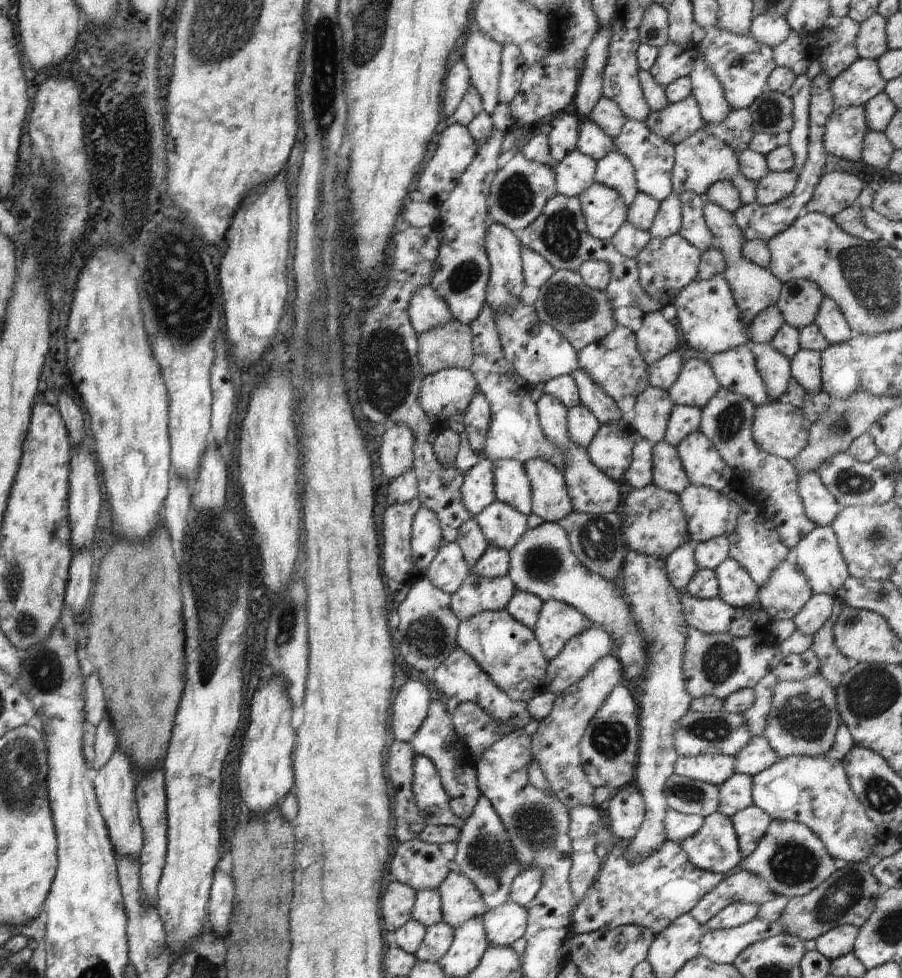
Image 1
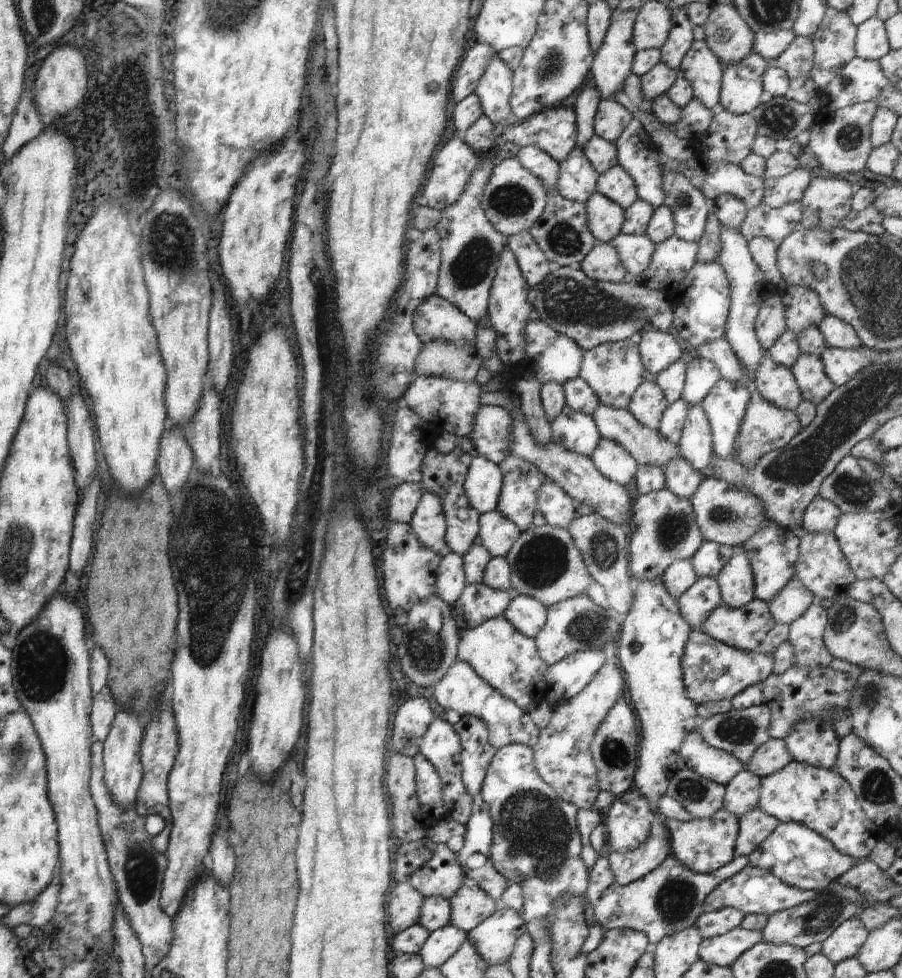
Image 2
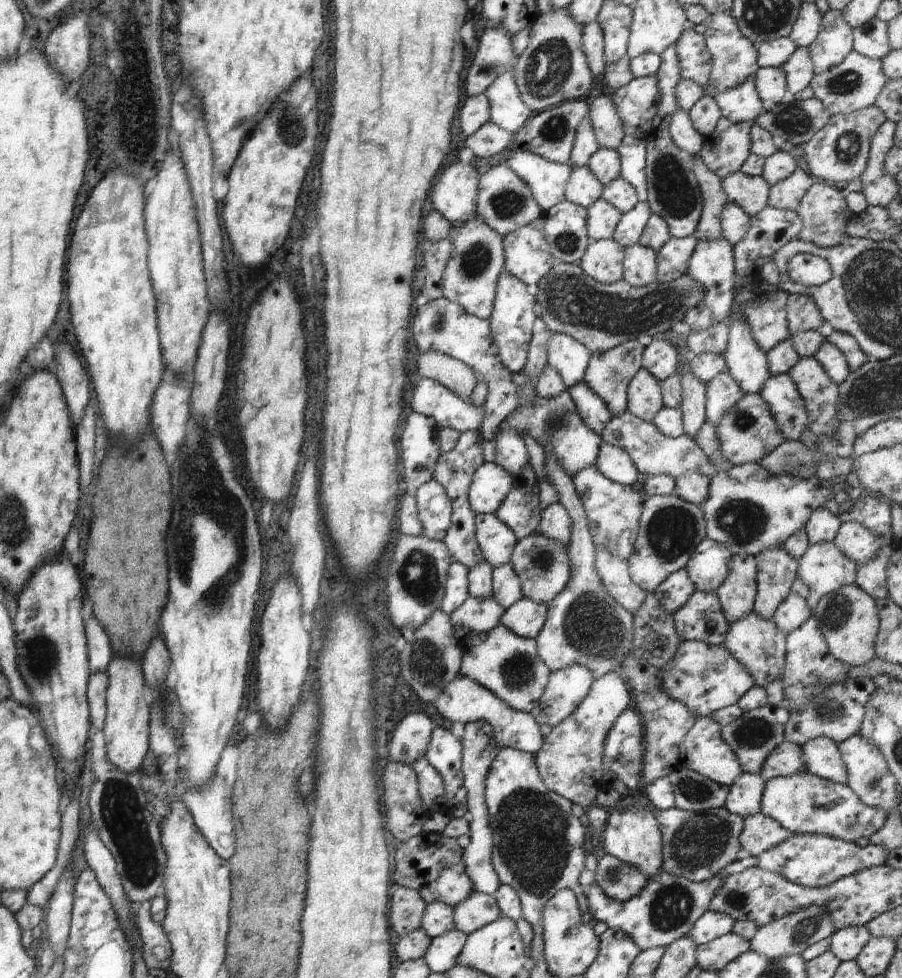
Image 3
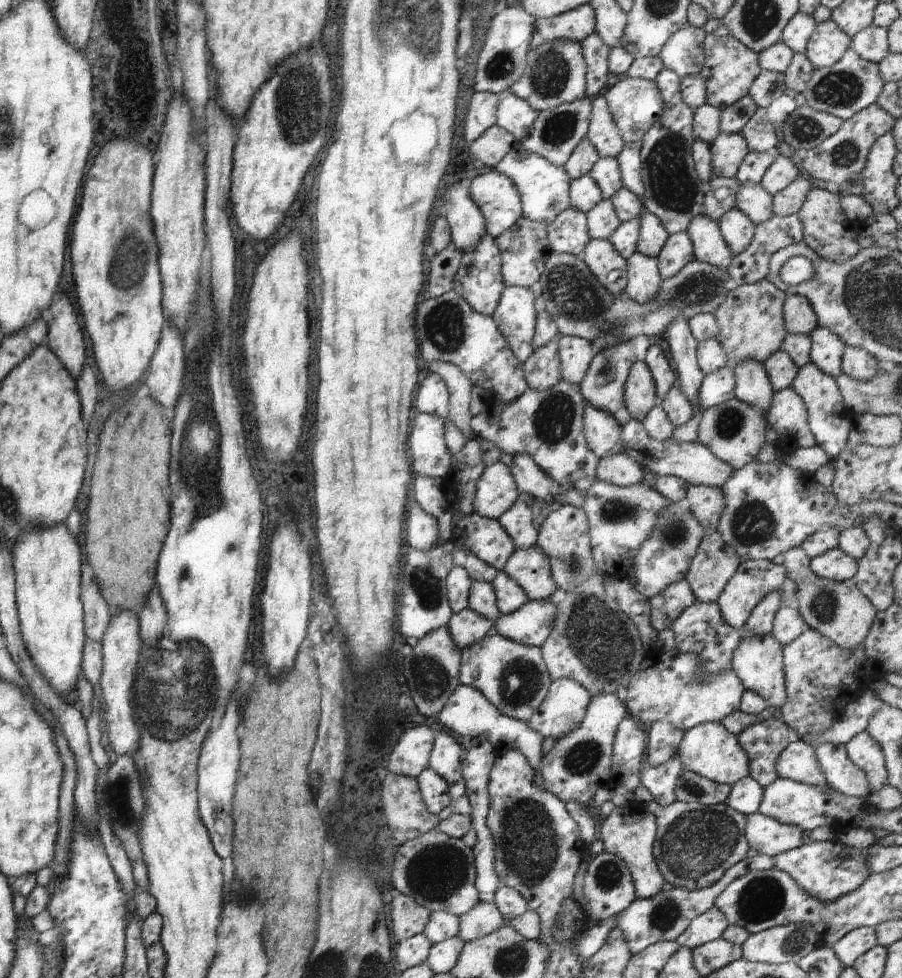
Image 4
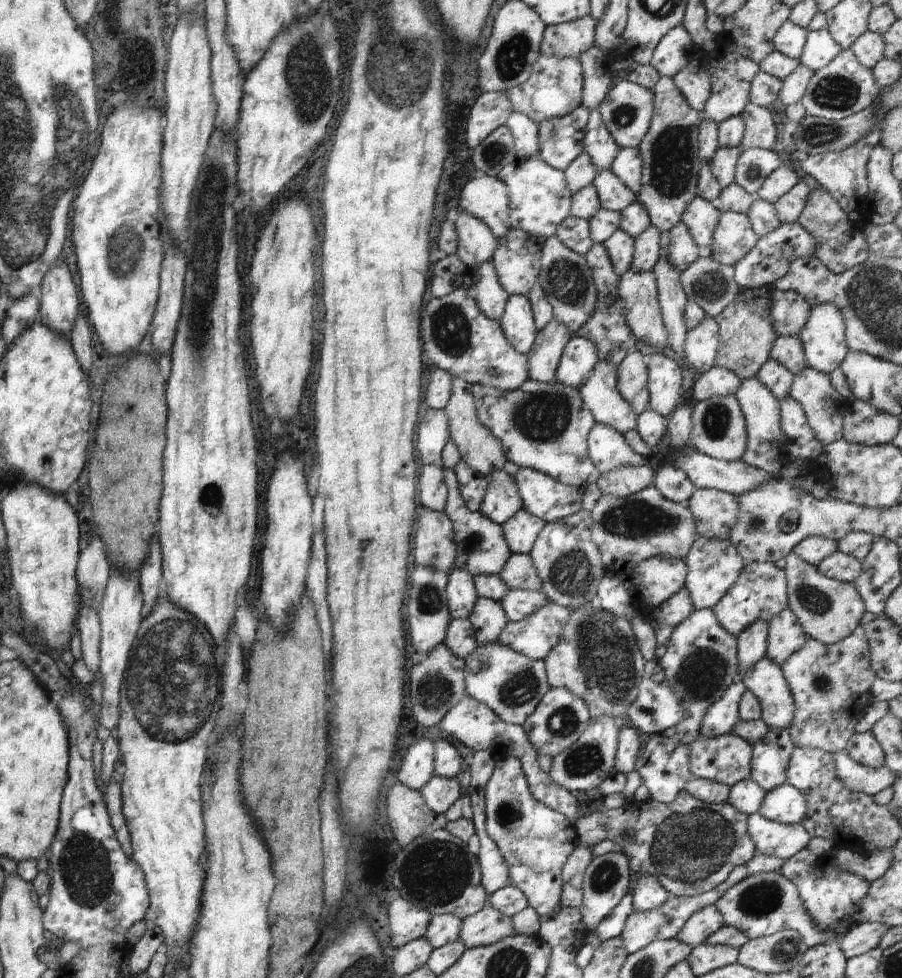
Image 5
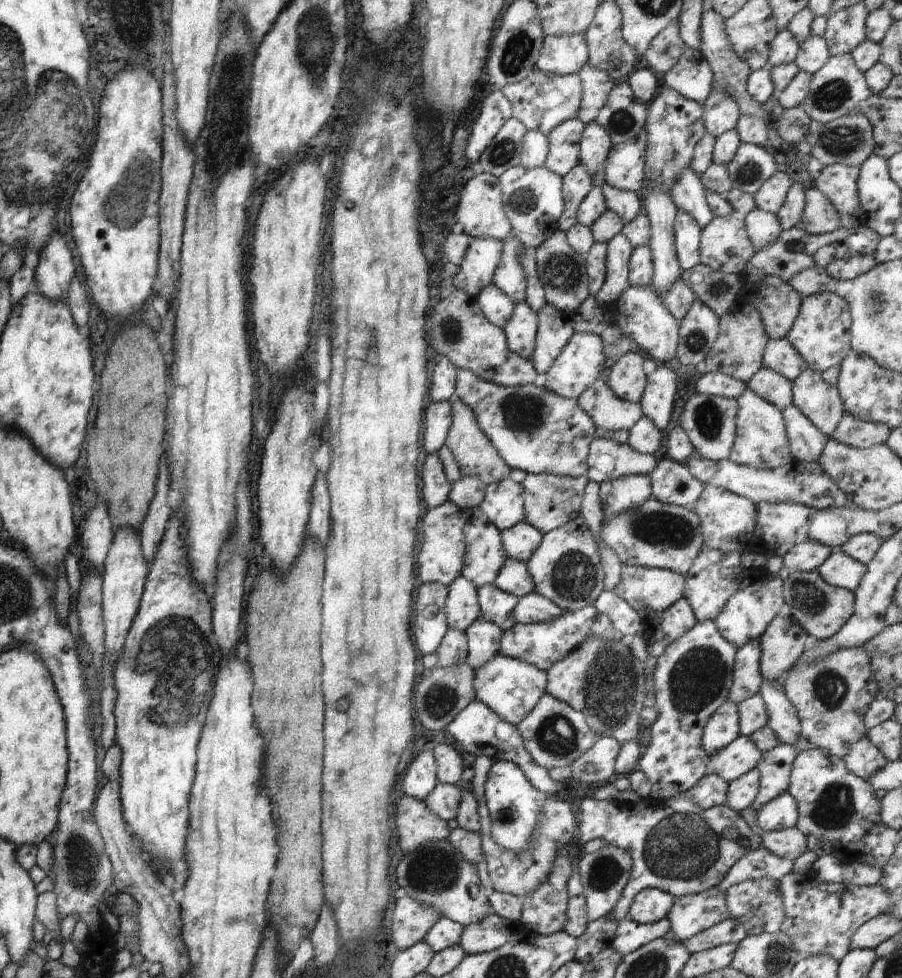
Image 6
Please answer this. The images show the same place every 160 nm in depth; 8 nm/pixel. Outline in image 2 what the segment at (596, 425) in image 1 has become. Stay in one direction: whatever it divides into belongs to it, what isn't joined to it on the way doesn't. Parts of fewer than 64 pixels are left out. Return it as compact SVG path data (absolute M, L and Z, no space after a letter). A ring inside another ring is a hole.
M568 405L558 414L557 418L551 422L553 432L553 442L560 443L567 451L590 457L596 450L599 440L602 438L594 419L590 415L585 415L572 410Z

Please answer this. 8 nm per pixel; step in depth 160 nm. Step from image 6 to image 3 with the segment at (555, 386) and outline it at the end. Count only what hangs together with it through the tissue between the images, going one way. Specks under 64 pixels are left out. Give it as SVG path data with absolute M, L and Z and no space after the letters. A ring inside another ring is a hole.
M554 333L547 348L547 364L562 377L567 388L583 380L592 353L570 335Z

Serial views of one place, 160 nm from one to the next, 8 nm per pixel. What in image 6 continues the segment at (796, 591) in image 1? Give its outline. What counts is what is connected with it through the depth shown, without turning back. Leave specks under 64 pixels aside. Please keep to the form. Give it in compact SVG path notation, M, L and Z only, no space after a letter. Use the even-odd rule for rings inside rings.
M787 612L775 616L759 638L759 667L763 678L769 681L784 678L804 652L808 636L800 623Z

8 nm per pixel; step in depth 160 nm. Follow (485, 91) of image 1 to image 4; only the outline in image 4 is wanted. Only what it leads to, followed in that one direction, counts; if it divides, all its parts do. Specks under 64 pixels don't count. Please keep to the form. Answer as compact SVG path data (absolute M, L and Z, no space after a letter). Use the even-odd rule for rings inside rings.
M505 89L498 93L499 105L497 108L496 125L515 136L515 148L521 148L520 142L528 136L534 121L538 118L538 112L530 105L517 97L511 89Z

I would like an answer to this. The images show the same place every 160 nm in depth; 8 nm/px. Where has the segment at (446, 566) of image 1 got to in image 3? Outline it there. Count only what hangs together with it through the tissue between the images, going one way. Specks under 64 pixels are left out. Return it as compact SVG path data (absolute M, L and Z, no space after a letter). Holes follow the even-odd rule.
M452 562L448 569L445 595L440 603L440 610L451 615L460 608L469 597L469 568L463 564Z

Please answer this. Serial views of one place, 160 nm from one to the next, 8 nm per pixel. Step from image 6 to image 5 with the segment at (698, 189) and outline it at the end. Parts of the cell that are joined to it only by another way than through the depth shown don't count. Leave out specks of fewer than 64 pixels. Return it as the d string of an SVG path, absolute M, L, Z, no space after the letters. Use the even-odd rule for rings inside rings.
M700 196L694 197L681 214L681 220L689 228L694 242L700 246L711 247L714 229L722 212L718 206Z

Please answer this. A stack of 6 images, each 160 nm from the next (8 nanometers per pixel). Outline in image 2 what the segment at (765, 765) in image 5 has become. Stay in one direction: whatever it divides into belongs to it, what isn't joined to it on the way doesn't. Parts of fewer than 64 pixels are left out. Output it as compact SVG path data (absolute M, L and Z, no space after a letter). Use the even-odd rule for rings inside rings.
M766 703L745 709L730 709L726 714L714 715L708 720L699 720L696 730L703 736L706 744L729 752L745 765L754 751L768 739L771 723L771 710Z

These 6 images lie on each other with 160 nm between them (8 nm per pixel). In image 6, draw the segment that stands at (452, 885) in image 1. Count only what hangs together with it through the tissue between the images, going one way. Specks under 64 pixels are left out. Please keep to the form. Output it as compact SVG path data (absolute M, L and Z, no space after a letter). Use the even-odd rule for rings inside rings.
M493 912L476 924L465 926L459 945L466 955L492 952L510 940L515 925Z

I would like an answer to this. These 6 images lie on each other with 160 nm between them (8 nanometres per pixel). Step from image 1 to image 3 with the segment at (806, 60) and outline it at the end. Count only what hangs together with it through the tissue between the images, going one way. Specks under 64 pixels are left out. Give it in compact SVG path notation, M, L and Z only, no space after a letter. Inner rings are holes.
M797 47L781 67L785 74L788 90L795 95L802 92L804 88L808 88L816 73L808 49L804 47Z

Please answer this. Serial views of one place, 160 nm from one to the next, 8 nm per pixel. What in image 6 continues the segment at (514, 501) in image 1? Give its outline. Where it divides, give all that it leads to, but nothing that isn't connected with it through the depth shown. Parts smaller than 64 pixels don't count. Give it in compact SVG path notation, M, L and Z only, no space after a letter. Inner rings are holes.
M526 521L501 531L508 558L528 562L541 543L543 534Z

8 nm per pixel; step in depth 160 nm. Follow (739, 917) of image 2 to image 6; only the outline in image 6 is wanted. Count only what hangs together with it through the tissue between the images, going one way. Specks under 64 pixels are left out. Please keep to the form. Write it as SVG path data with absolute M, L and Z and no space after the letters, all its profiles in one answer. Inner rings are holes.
M712 888L697 895L679 897L667 914L671 931L678 940L686 940L711 926L730 919L725 891Z

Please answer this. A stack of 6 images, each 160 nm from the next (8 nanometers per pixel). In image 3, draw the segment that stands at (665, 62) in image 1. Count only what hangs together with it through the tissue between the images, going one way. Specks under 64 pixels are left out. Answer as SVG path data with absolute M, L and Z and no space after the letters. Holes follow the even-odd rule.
M655 76L634 77L611 96L626 135L645 136L654 124L659 105Z

